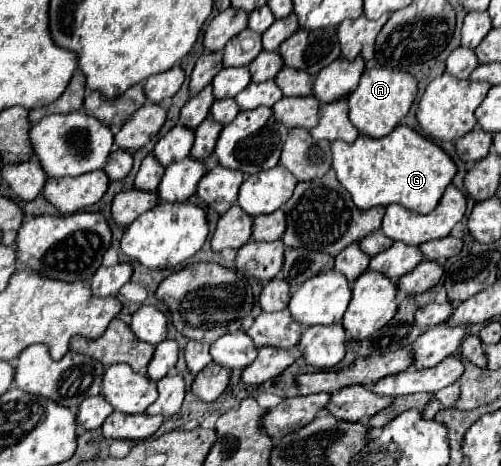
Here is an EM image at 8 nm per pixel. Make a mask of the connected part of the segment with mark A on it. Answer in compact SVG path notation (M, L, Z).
M386 68L366 70L360 78L358 88L348 96L350 120L362 134L382 138L390 134L398 126L398 122L408 114L412 102L416 100L416 94L418 94L418 80L410 72L386 70Z

